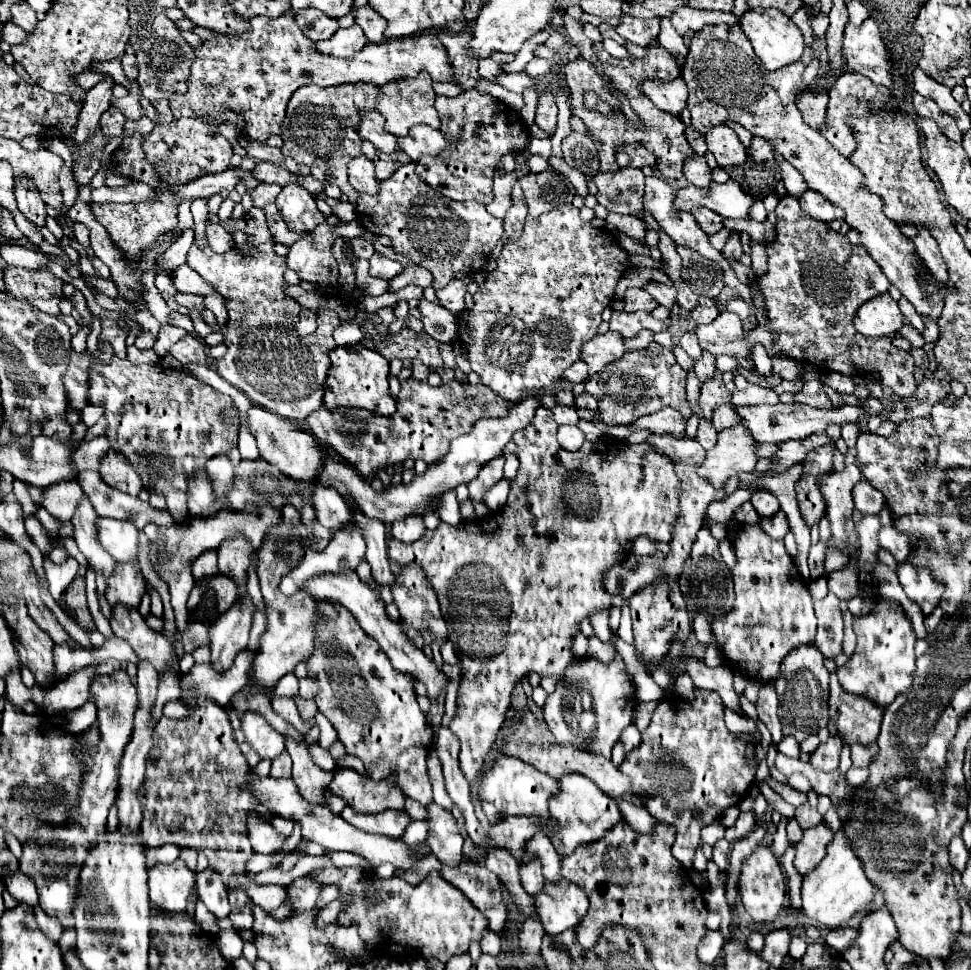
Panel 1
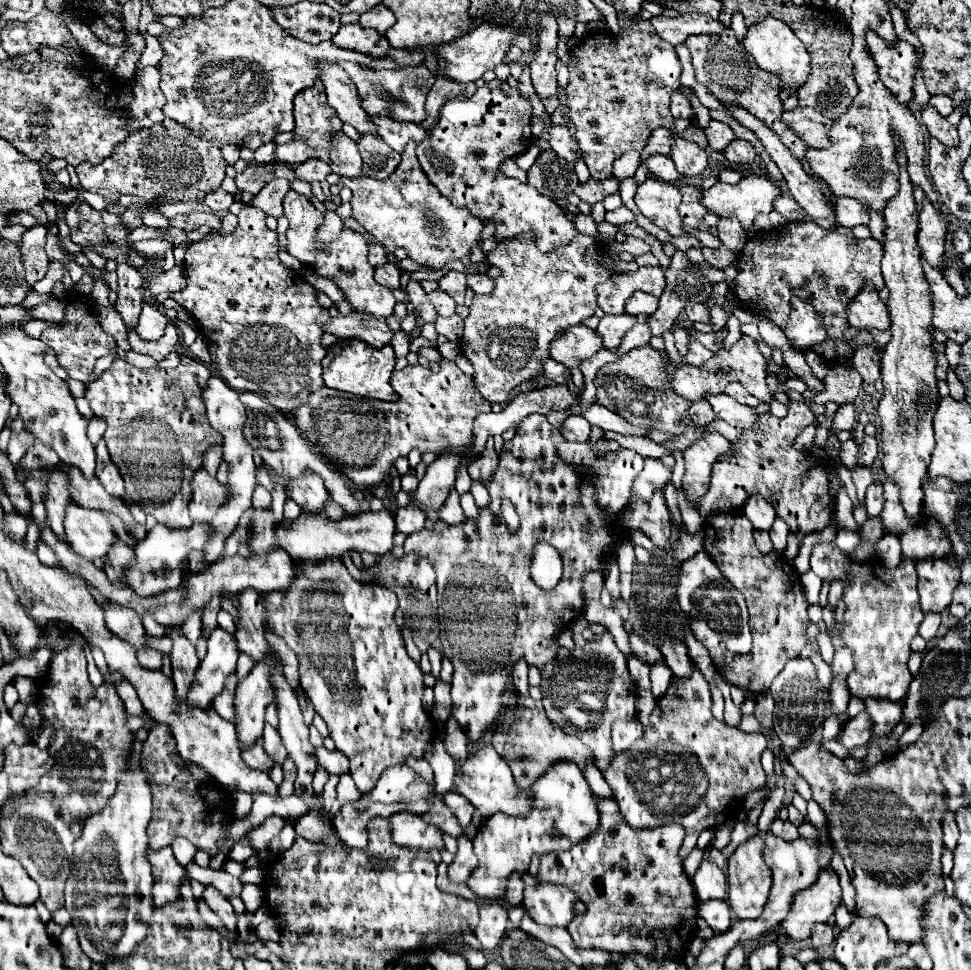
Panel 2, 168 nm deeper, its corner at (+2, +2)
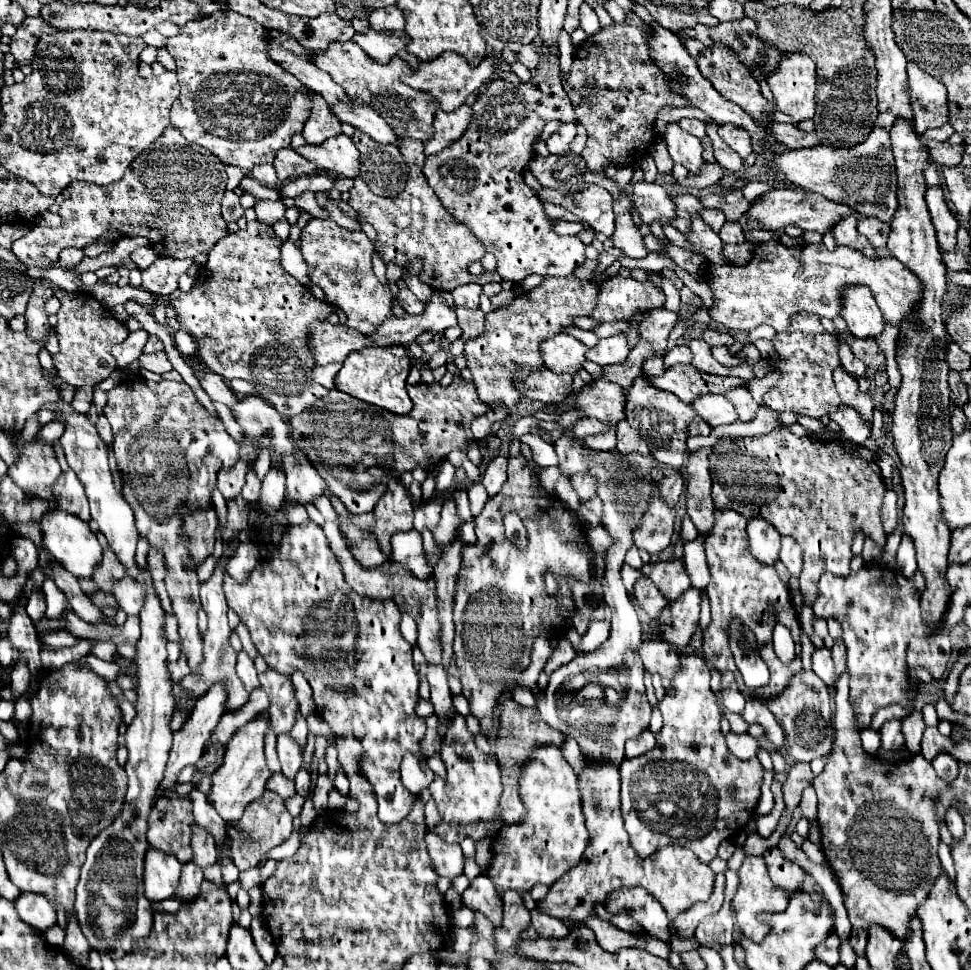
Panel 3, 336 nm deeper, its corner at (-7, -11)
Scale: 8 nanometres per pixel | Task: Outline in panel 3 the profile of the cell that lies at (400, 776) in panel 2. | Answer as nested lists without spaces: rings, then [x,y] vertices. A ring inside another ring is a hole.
[[[454,715],[446,737],[442,739],[440,757],[444,765],[448,767],[446,781],[434,779],[428,787],[432,793],[432,799],[436,801],[436,807],[440,811],[442,821],[446,823],[498,823],[500,821],[500,793],[502,793],[502,781],[500,781],[500,767],[498,761],[492,755],[484,755],[476,749],[472,741],[472,733],[464,725],[462,715]]]

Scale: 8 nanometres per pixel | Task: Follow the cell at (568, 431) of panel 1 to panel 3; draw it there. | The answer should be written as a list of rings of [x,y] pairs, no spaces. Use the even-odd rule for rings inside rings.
[[[612,425],[610,431],[606,431],[606,433],[584,437],[584,445],[592,451],[610,451],[610,449],[614,449],[616,447],[616,425]]]

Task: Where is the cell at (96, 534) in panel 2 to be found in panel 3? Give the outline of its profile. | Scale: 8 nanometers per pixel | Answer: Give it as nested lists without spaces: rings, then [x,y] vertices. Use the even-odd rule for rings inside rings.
[[[54,509],[46,513],[40,521],[44,533],[44,547],[54,555],[54,559],[72,575],[76,577],[94,577],[100,561],[102,561],[102,547],[96,539],[96,533],[88,527],[86,521],[74,517],[72,513],[62,513],[62,509]]]

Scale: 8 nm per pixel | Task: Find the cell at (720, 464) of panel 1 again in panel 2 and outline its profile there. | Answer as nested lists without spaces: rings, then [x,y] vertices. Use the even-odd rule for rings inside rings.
[[[709,432],[701,440],[697,440],[691,448],[683,452],[685,458],[685,476],[683,490],[685,498],[691,504],[699,504],[707,492],[707,482],[711,476],[713,462],[723,456],[731,448],[731,442],[723,438],[719,432]]]

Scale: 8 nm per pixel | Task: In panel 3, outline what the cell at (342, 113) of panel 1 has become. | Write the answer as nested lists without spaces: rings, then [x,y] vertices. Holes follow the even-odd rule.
[[[314,93],[312,95],[312,111],[310,111],[310,117],[302,131],[306,143],[322,145],[322,141],[336,137],[340,133],[342,133],[342,123],[338,121],[338,117],[334,117],[334,113],[328,107],[328,103],[324,101],[324,97]]]

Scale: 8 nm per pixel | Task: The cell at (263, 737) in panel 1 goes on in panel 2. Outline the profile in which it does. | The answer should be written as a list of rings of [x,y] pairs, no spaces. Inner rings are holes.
[[[265,724],[265,732],[263,732],[263,748],[265,748],[265,752],[267,752],[277,764],[283,764],[283,760],[287,758],[285,746],[281,744],[281,736],[279,736],[279,732],[277,732],[271,724]]]

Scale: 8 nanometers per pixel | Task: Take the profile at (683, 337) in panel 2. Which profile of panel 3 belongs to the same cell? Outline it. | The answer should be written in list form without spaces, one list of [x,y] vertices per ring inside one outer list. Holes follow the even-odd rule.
[[[676,345],[676,347],[672,347],[664,355],[664,363],[666,363],[666,367],[672,367],[672,365],[690,365],[692,357],[690,357],[688,345]]]

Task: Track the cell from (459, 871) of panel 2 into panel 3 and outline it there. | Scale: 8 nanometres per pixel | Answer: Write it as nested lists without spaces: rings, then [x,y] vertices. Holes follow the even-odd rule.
[[[478,875],[476,879],[470,881],[470,887],[462,893],[462,903],[464,903],[464,907],[472,907],[472,909],[484,913],[496,927],[500,925],[502,901],[488,875]]]

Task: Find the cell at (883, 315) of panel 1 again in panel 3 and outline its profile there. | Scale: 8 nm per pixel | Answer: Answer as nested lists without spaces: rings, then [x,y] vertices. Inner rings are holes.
[[[858,285],[850,287],[842,293],[844,305],[842,305],[842,317],[850,329],[850,333],[858,339],[878,337],[884,331],[884,317],[870,293],[870,289]]]

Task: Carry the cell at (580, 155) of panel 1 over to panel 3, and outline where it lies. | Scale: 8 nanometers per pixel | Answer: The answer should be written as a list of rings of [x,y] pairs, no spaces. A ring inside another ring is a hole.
[[[564,123],[564,125],[560,125],[560,129],[546,139],[548,151],[554,153],[554,155],[566,153],[566,151],[570,149],[570,143],[574,141],[574,135],[576,135],[576,125],[574,125],[574,123]]]

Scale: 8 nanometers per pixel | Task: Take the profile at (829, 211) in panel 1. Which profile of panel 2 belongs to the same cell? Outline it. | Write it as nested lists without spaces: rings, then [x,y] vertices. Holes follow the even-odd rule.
[[[837,198],[837,222],[839,222],[839,226],[845,226],[845,228],[855,228],[859,224],[867,226],[869,212],[867,212],[865,204],[861,204],[857,200]]]

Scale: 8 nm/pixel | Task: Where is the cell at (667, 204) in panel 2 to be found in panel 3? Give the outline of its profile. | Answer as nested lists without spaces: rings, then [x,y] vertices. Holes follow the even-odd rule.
[[[636,183],[634,185],[634,205],[644,223],[660,221],[668,225],[676,217],[676,205],[672,195],[656,183]]]

